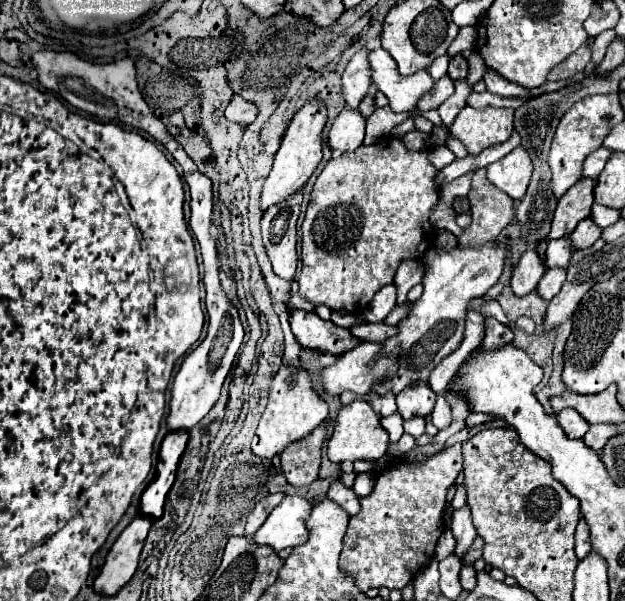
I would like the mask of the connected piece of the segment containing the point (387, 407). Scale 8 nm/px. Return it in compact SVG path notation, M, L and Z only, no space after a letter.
M391 392L381 397L380 416L386 417L397 412L396 399Z

